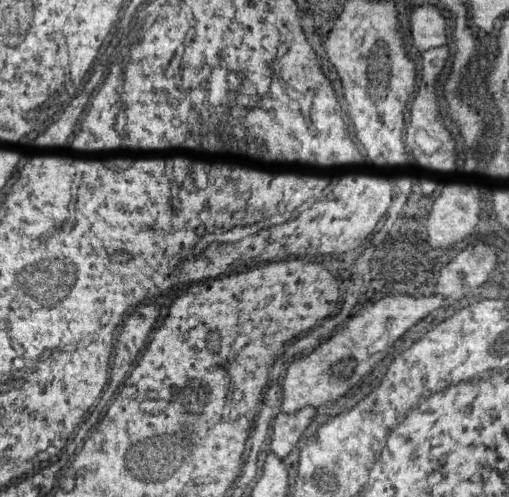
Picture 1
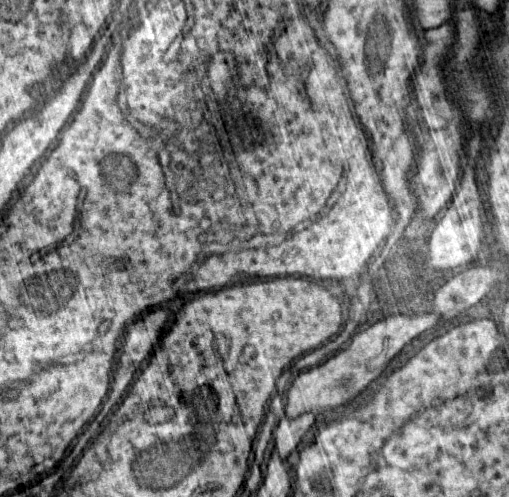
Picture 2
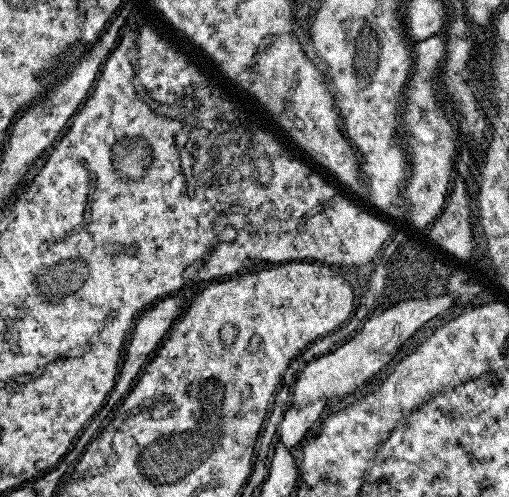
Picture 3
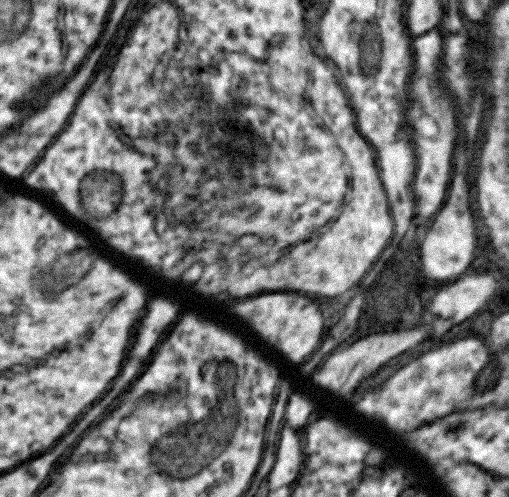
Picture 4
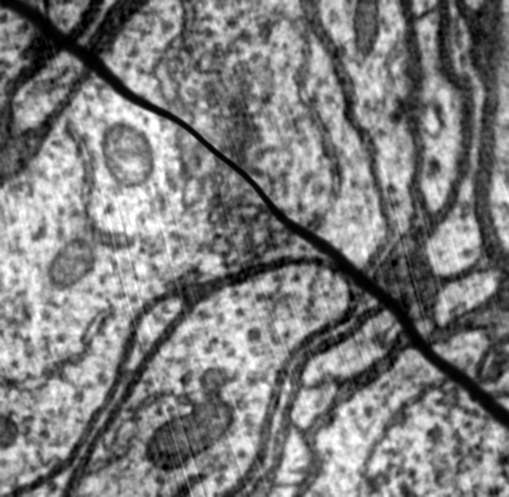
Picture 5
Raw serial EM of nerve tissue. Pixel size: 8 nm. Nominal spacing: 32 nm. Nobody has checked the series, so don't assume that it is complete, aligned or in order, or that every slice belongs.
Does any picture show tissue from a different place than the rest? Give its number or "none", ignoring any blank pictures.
none

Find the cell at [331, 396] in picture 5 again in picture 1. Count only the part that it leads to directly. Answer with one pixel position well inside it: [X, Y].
[287, 429]

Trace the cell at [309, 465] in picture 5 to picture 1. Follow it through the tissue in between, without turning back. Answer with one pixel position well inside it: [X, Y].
[272, 488]

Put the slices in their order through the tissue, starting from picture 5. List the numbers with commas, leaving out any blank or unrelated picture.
5, 4, 3, 2, 1

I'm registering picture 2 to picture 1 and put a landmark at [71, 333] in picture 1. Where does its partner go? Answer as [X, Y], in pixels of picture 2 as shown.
[66, 345]

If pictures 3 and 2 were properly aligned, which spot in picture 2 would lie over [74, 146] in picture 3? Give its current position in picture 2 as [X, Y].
[64, 158]

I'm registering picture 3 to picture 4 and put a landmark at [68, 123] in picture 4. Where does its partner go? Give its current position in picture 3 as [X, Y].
[92, 89]

